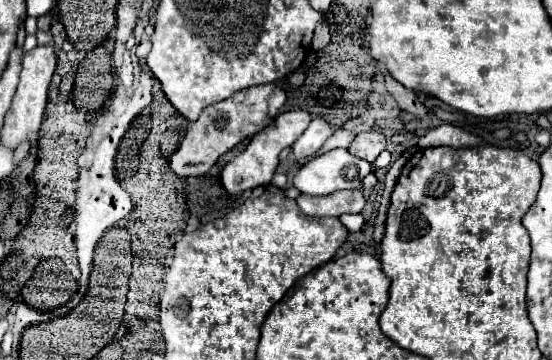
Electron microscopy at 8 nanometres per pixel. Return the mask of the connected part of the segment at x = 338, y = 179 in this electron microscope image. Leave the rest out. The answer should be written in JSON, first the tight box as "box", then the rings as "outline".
{"box":[292,150,372,196],"outline":[[[330,150],[302,166],[292,184],[308,196],[328,196],[338,190],[362,186],[362,178],[372,170],[366,160],[352,156],[348,150]]]}

